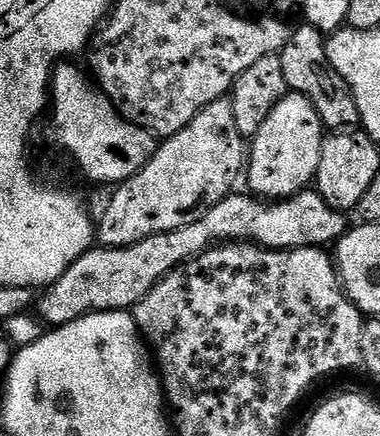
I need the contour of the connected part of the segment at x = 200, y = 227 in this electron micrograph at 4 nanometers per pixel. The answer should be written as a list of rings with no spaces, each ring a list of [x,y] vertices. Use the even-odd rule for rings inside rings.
[[[307,187],[301,193],[281,201],[255,199],[249,192],[238,192],[231,192],[230,196],[216,203],[212,211],[200,215],[196,223],[188,223],[188,227],[176,227],[176,231],[152,235],[128,247],[91,247],[68,267],[68,271],[64,271],[64,275],[60,275],[60,279],[50,284],[43,297],[41,294],[37,298],[37,316],[47,326],[57,327],[89,313],[133,310],[150,294],[158,281],[215,245],[253,243],[263,249],[316,249],[333,246],[346,234],[347,214],[328,207],[328,203],[324,203],[322,196],[313,188]]]

